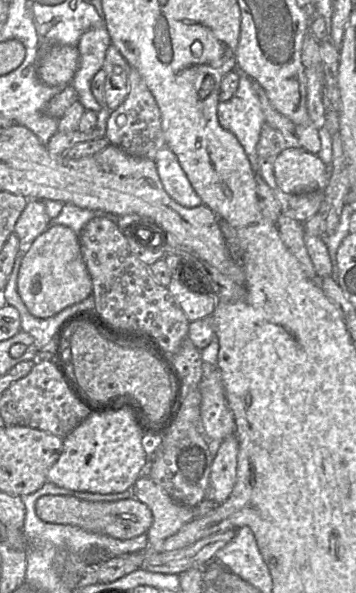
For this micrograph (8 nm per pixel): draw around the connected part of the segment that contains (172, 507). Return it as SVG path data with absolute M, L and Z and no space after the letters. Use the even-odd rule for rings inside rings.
M142 475L133 487L134 497L146 504L153 514L153 523L147 531L148 545L163 542L166 538L176 534L184 525L195 519L194 510L173 500L150 476Z

